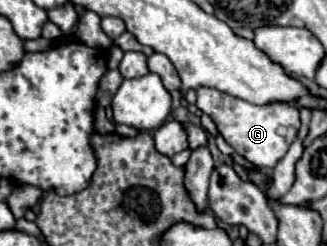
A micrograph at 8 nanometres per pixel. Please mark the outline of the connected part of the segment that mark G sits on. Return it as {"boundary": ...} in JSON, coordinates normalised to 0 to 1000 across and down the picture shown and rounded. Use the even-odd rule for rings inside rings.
{"boundary":[[[609,354],[596,378],[602,378],[602,435],[657,492],[682,565],[731,630],[743,630],[749,646],[804,687],[841,679],[841,663],[865,646],[865,630],[878,622],[884,589],[908,565],[914,443],[890,435],[890,419],[810,419],[804,435],[792,435],[639,354]]]}

